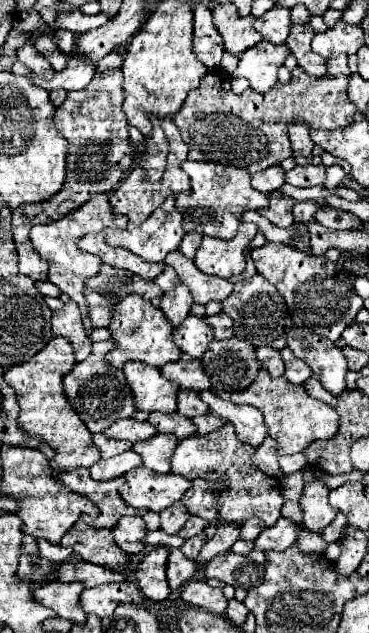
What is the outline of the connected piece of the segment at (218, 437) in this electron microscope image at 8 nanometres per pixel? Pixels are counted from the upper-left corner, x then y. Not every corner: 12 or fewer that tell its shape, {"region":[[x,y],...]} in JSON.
{"region":[[232,424],[180,440],[170,472],[220,484],[218,520],[280,518],[278,480]]}

